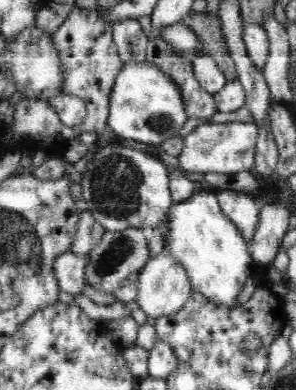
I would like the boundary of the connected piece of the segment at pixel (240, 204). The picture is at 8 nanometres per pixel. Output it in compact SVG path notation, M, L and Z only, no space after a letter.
M221 190L216 197L224 215L240 228L246 242L251 243L258 225L261 205L254 201L252 195L240 192Z

